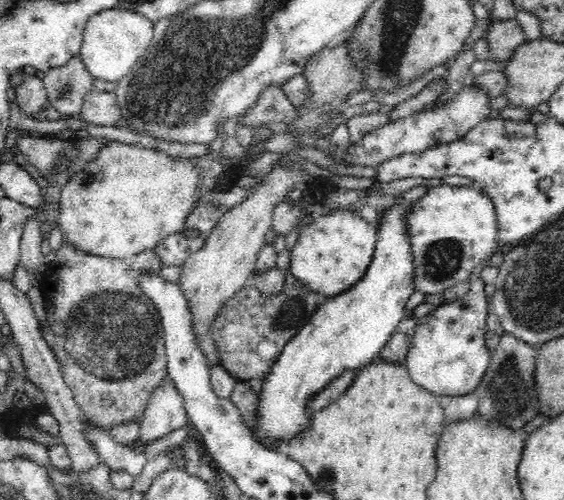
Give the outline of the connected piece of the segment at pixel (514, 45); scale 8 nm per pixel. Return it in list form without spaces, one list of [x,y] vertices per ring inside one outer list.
[[[515,19],[493,21],[484,37],[488,39],[489,59],[492,61],[507,62],[514,51],[526,42],[525,34]]]

